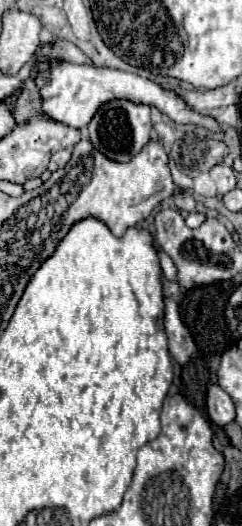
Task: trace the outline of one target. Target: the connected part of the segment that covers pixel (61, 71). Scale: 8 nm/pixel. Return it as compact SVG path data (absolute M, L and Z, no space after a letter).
M58 63L58 65L52 65L50 69L38 73L36 89L38 89L38 95L42 97L42 105L40 105L42 115L46 115L52 121L74 127L74 129L86 127L102 103L106 103L110 99L126 97L134 103L146 103L146 105L158 107L176 123L198 123L210 131L220 131L218 123L212 117L206 117L206 115L200 115L200 113L188 109L186 103L174 91L164 91L154 81L148 81L134 73L126 73L126 71L118 71L118 69L100 69L94 65Z

